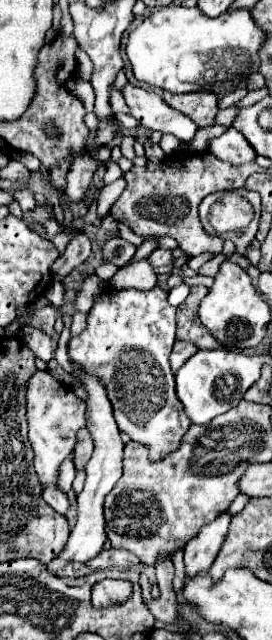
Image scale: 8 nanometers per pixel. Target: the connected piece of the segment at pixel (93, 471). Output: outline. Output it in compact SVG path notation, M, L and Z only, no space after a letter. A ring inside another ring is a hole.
M71 362L73 366L73 372L75 376L81 380L81 386L87 390L87 428L93 436L93 442L95 442L95 454L93 458L89 460L89 464L85 466L87 470L87 480L85 480L85 488L81 494L77 494L77 524L75 528L71 530L71 536L69 536L69 542L67 546L63 548L63 552L51 560L47 564L47 570L49 574L53 576L59 576L65 566L69 564L75 564L75 562L87 562L91 558L95 558L101 550L103 550L103 544L107 540L105 536L105 520L103 520L103 500L105 496L113 490L115 482L121 478L121 462L123 462L123 442L121 442L120 430L117 426L115 418L113 418L113 406L107 398L107 392L105 392L105 384L101 378L85 372L77 362Z

